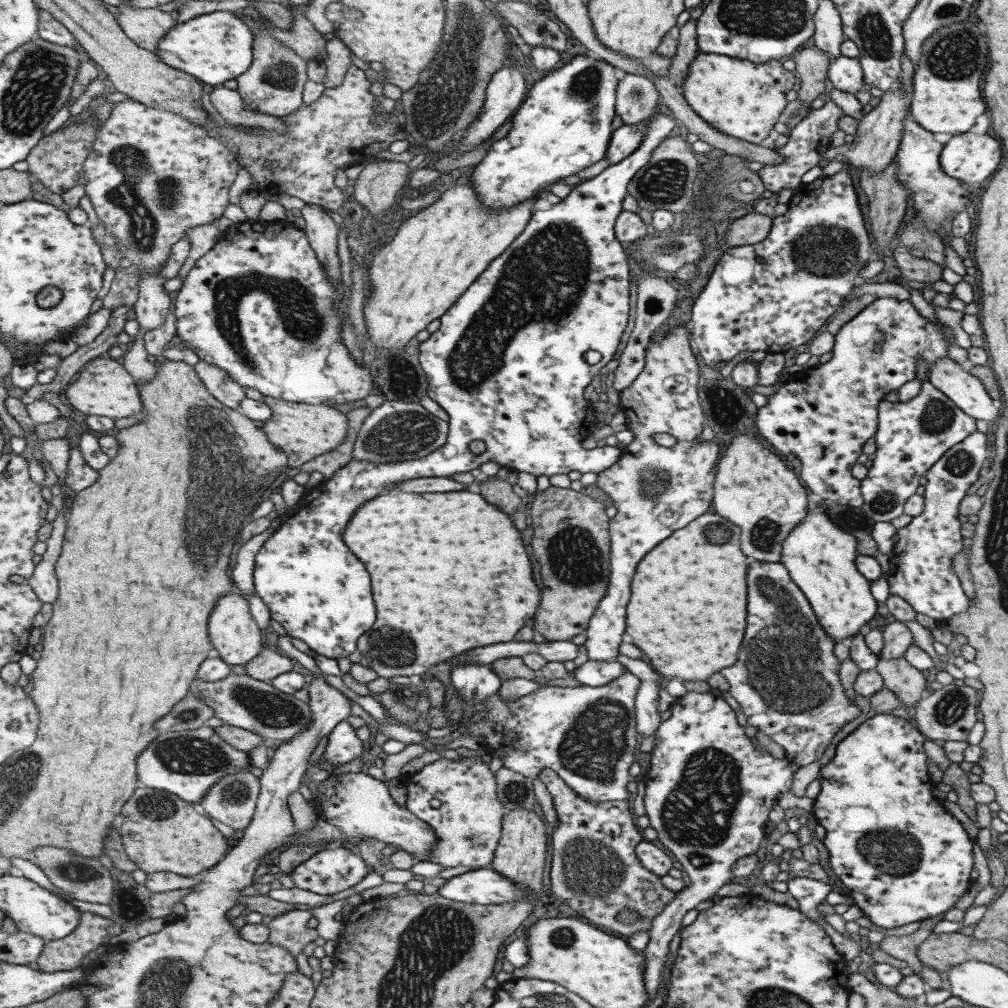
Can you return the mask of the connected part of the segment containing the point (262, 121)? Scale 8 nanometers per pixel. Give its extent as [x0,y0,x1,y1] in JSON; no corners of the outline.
[209,86,286,133]

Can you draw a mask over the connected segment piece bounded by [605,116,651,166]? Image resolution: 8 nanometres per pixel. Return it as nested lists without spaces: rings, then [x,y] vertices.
[[[650,117],[640,120],[633,124],[621,125],[617,129],[612,130],[607,151],[605,151],[605,159],[609,162],[608,166],[613,166],[617,162],[621,162],[623,158],[631,155],[643,141],[645,137],[646,126],[650,123]]]

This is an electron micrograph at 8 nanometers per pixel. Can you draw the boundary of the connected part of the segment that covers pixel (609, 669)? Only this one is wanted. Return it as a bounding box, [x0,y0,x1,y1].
[573,662,624,689]

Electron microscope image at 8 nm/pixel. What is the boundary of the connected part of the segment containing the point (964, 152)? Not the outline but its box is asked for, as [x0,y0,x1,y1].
[939,131,1002,185]

